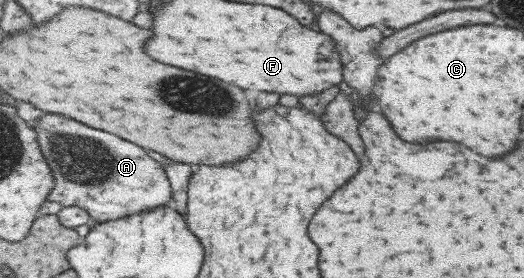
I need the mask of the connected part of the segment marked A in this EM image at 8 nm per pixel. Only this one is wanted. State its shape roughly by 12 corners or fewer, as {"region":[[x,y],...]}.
{"region":[[52,113],[30,123],[49,201],[92,227],[173,203],[136,143]]}

